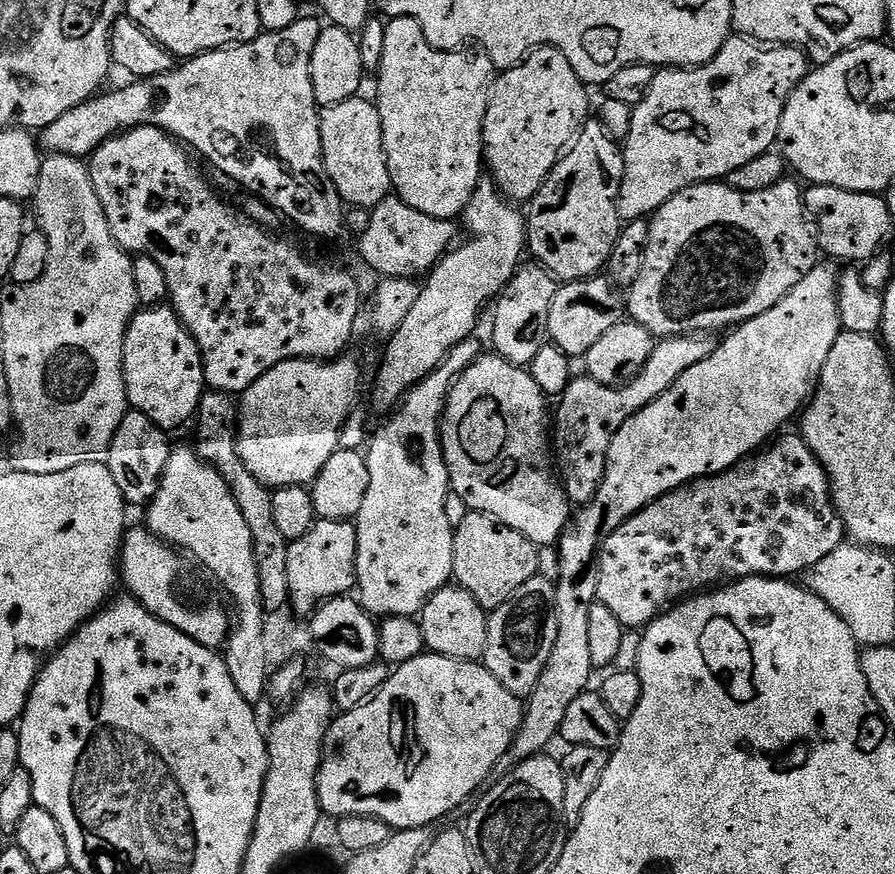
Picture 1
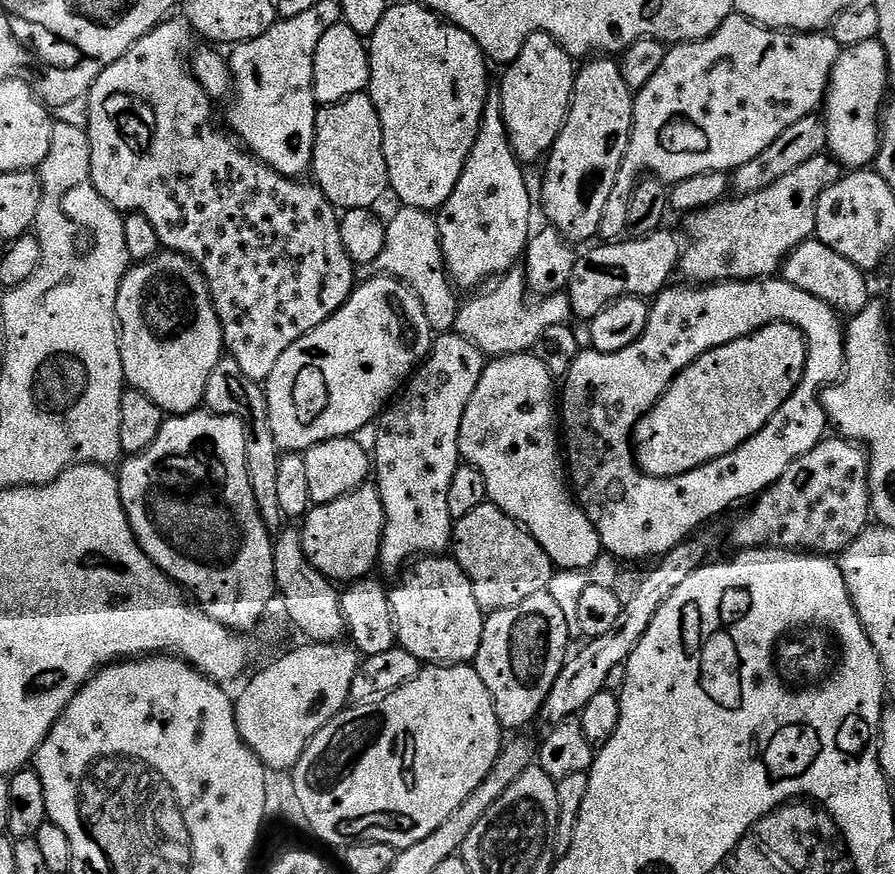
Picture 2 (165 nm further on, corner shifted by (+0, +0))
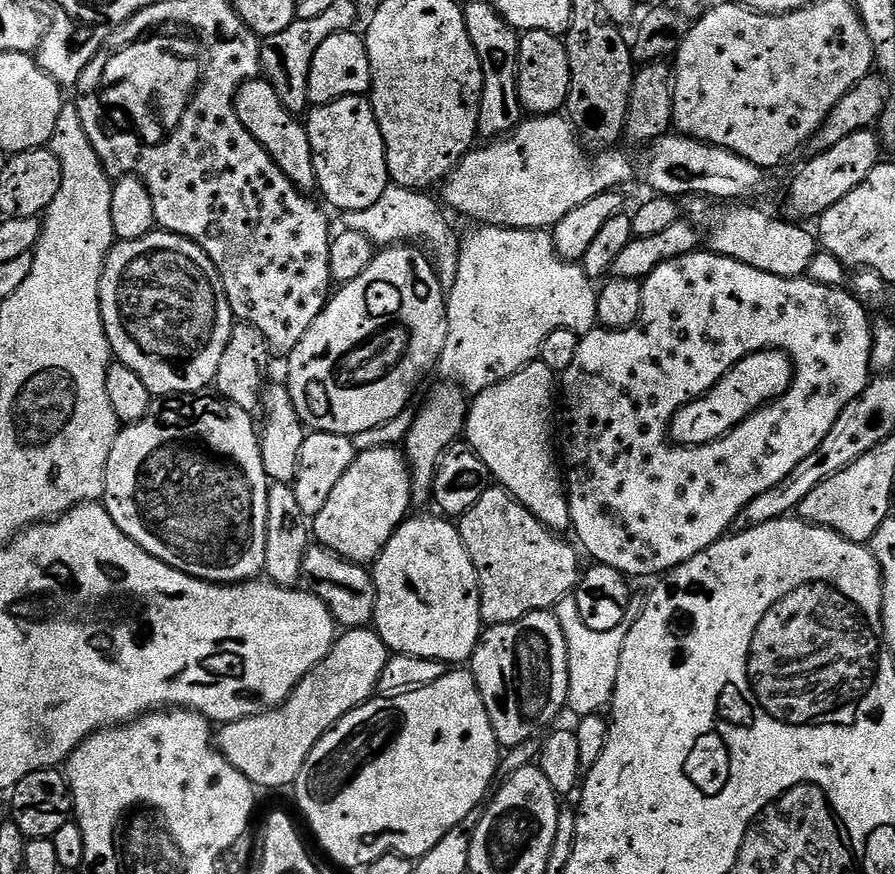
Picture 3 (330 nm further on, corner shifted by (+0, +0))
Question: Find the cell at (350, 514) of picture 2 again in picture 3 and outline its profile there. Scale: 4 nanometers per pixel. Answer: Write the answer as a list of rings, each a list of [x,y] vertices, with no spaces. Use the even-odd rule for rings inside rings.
[[[399,447],[357,451],[354,462],[350,462],[350,470],[342,474],[342,479],[339,480],[338,486],[334,486],[326,506],[322,506],[320,513],[311,521],[310,532],[319,547],[329,548],[343,560],[368,566],[380,557],[381,550],[386,546],[386,542],[390,542],[398,526],[404,523],[409,515],[408,507],[413,507],[413,504],[412,469],[409,468],[408,461]]]

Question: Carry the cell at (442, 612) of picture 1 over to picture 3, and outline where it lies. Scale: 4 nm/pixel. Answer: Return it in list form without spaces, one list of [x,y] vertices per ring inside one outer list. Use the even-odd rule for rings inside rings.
[[[413,515],[405,519],[375,560],[371,569],[376,587],[374,627],[389,653],[440,660],[446,666],[460,666],[463,660],[464,663],[471,661],[480,640],[480,583],[474,562],[470,562],[470,554],[460,537],[459,527],[443,515],[435,515]]]

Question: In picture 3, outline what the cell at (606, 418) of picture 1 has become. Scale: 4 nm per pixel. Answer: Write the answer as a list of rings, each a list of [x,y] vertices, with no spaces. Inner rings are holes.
[[[697,250],[667,260],[662,266],[654,269],[650,275],[644,277],[642,283],[642,310],[640,317],[628,328],[602,328],[595,327],[591,332],[580,336],[578,351],[574,353],[574,362],[558,380],[558,392],[562,397],[562,412],[568,425],[564,428],[564,452],[562,448],[562,468],[566,473],[566,491],[568,505],[572,515],[572,528],[580,539],[579,547],[589,552],[595,563],[605,564],[614,570],[623,572],[625,577],[656,576],[667,574],[680,564],[694,558],[702,550],[716,543],[735,525],[738,514],[758,494],[766,494],[782,478],[786,478],[802,462],[802,458],[810,458],[818,446],[822,446],[822,438],[830,434],[834,422],[838,422],[838,414],[854,402],[864,392],[870,379],[870,337],[872,326],[870,323],[869,309],[852,295],[851,291],[840,288],[831,288],[828,284],[819,284],[809,278],[782,278],[774,274],[766,274],[762,270],[754,270],[754,266],[746,266],[729,256],[718,256],[711,250]],[[774,348],[786,352],[792,360],[792,370],[795,376],[788,391],[779,400],[771,403],[766,408],[759,408],[754,415],[748,416],[737,428],[732,429],[727,436],[709,444],[700,444],[697,448],[687,446],[673,446],[670,443],[670,429],[672,420],[680,408],[685,408],[692,400],[705,396],[723,376],[738,362],[742,362],[750,354],[764,352]]]

